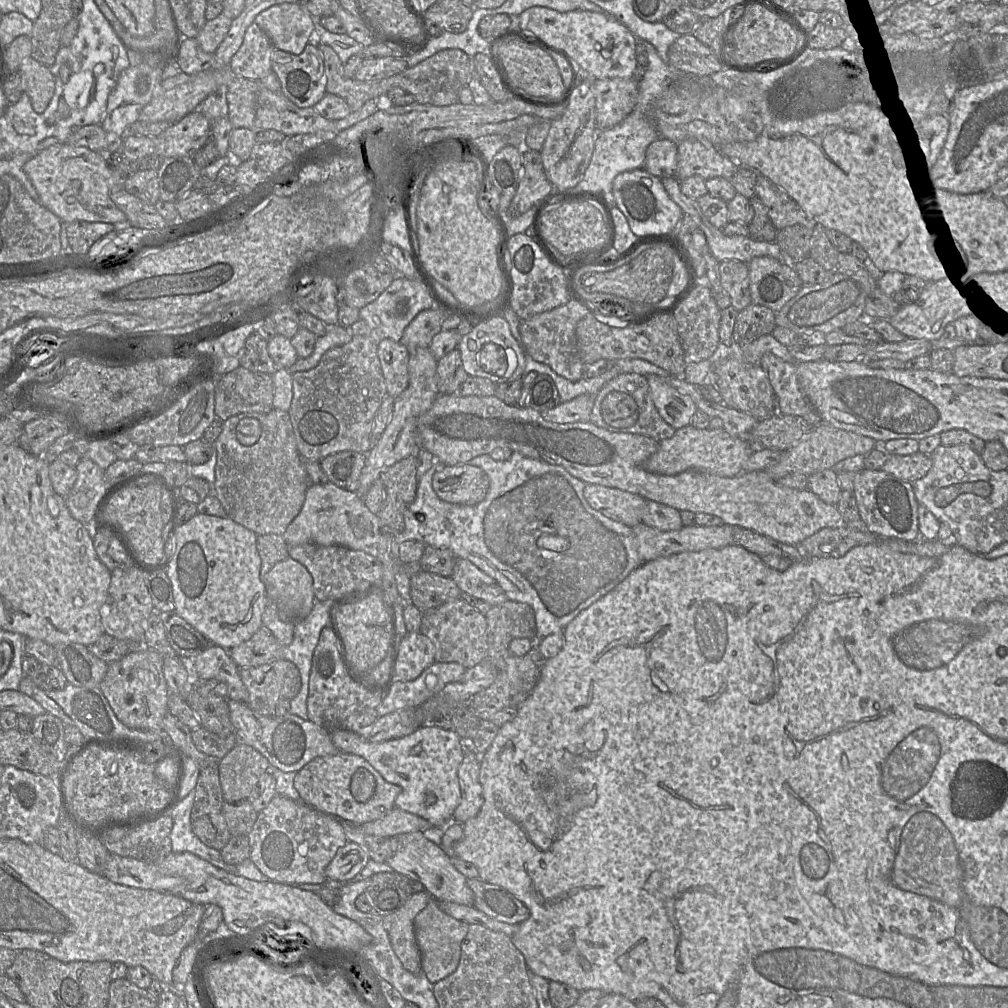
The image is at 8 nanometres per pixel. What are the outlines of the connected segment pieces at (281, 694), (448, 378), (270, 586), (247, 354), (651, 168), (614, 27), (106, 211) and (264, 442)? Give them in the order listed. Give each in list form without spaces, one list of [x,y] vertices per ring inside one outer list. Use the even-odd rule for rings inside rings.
[[[278,659],[257,667],[240,668],[247,692],[247,705],[264,716],[273,716],[279,699],[293,699],[301,688],[297,667],[290,661]]]
[[[458,349],[449,352],[438,360],[436,379],[439,394],[455,394],[467,378],[468,374],[463,368]]]
[[[287,557],[277,562],[264,579],[268,601],[274,603],[283,621],[298,622],[313,608],[312,578],[306,568]]]
[[[252,333],[239,352],[240,366],[252,371],[272,375],[277,368],[267,349],[268,340]]]
[[[659,138],[647,148],[644,169],[660,179],[675,178],[677,153],[678,145],[676,143]]]
[[[534,6],[523,11],[514,19],[514,23],[522,31],[532,33],[548,45],[564,50],[573,62],[595,79],[633,78],[638,66],[636,37],[625,25],[605,12],[558,12]]]
[[[69,144],[52,145],[29,159],[24,172],[36,188],[40,203],[62,222],[101,222],[127,225],[127,217],[112,201],[111,194],[123,188],[123,177],[111,168],[105,153]]]
[[[272,408],[267,413],[246,412],[229,417],[221,425],[221,433],[214,442],[216,450],[215,481],[211,485],[211,492],[215,494],[222,504],[228,518],[259,535],[277,534],[283,535],[286,528],[299,514],[306,494],[306,489],[310,485],[307,473],[304,468],[304,461],[300,456],[293,433],[293,428],[287,411]]]

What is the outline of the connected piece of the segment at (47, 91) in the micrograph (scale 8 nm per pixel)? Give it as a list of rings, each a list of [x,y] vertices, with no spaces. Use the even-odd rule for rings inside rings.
[[[31,56],[21,62],[18,71],[22,79],[22,92],[31,100],[37,113],[43,113],[55,91],[54,76],[49,68]]]

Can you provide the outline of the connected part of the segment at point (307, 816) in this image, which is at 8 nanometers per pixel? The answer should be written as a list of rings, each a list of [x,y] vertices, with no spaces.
[[[275,795],[269,804],[259,812],[250,831],[250,860],[269,879],[283,884],[323,884],[326,882],[325,869],[336,852],[347,843],[342,820],[322,813],[300,801]]]

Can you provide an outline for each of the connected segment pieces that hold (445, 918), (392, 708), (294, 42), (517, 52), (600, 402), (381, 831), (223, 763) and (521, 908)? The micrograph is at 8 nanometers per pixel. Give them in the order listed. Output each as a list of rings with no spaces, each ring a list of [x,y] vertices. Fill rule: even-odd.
[[[432,899],[414,919],[416,942],[421,954],[422,971],[435,984],[457,969],[461,957],[461,943],[468,933],[469,924],[446,914]]]
[[[433,662],[412,681],[393,679],[377,708],[378,717],[420,707],[448,683],[458,680],[465,671],[466,668],[457,662]]]
[[[299,3],[277,4],[260,12],[254,22],[275,49],[299,55],[314,40],[312,16]]]
[[[511,37],[499,41],[493,47],[493,58],[500,64],[517,94],[541,100],[558,100],[563,97],[566,88],[560,69],[553,58],[540,48]]]
[[[620,373],[599,390],[591,411],[589,422],[610,432],[640,434],[650,437],[657,442],[671,438],[676,431],[662,419],[655,408],[651,398],[647,377],[636,373]]]
[[[393,808],[381,819],[357,826],[363,833],[376,837],[392,837],[417,831],[424,832],[432,827],[427,820],[398,808]]]
[[[237,744],[218,762],[225,802],[239,802],[251,795],[260,776],[270,768],[268,760],[256,749]]]
[[[480,878],[467,879],[467,885],[474,894],[473,906],[490,918],[516,925],[529,918],[528,908],[504,888]]]

